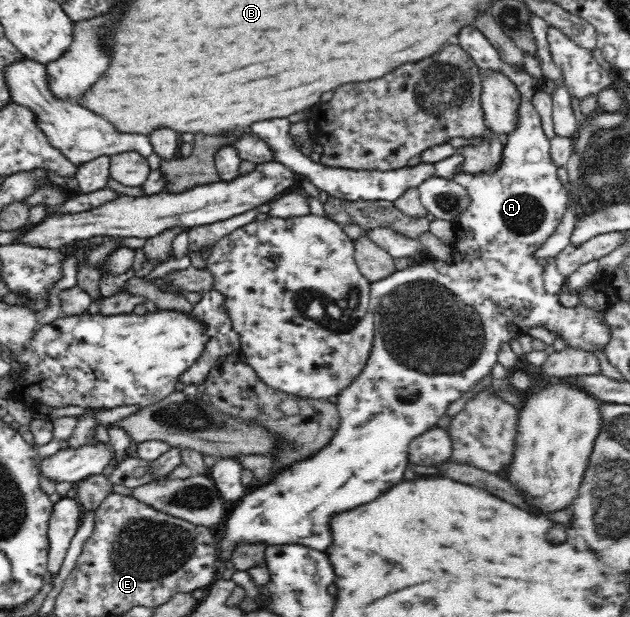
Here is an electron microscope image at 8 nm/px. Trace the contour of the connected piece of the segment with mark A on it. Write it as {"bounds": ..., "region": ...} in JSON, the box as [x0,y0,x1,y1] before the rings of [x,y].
{"bounds":[221,26,611,559],"region":[[[464,26],[457,34],[456,38],[457,43],[460,47],[468,52],[472,59],[475,61],[475,64],[481,70],[491,70],[491,71],[503,71],[513,84],[517,87],[517,90],[520,94],[519,108],[517,108],[517,118],[515,128],[511,129],[510,133],[506,134],[506,142],[504,144],[504,149],[502,152],[502,157],[500,158],[499,164],[496,166],[496,169],[492,171],[485,172],[476,172],[476,173],[467,173],[463,170],[460,170],[458,163],[459,159],[456,155],[451,155],[439,162],[435,163],[419,163],[418,165],[409,167],[409,168],[399,168],[399,170],[387,170],[381,172],[379,170],[351,170],[348,168],[339,168],[335,166],[327,166],[321,162],[313,161],[309,155],[305,155],[299,145],[295,143],[293,135],[291,135],[291,123],[287,118],[281,118],[281,120],[263,120],[263,122],[257,122],[257,124],[251,124],[252,132],[256,134],[267,146],[272,154],[272,160],[284,164],[287,168],[290,168],[292,171],[295,171],[299,176],[303,176],[309,180],[311,184],[314,184],[319,190],[325,191],[329,196],[340,198],[341,200],[346,201],[357,201],[365,200],[367,202],[373,202],[375,200],[387,200],[394,201],[396,198],[399,198],[403,194],[404,190],[407,190],[409,187],[418,187],[421,182],[425,182],[427,178],[446,178],[447,180],[452,180],[457,184],[460,184],[468,194],[469,204],[459,213],[459,216],[451,222],[453,225],[453,238],[452,241],[448,242],[450,248],[450,258],[449,260],[442,260],[434,257],[434,259],[429,259],[425,263],[411,263],[407,268],[403,270],[398,270],[387,276],[383,280],[377,280],[373,283],[370,283],[370,303],[369,303],[369,315],[374,318],[374,342],[370,355],[368,356],[367,362],[361,371],[361,374],[353,380],[353,383],[347,388],[344,388],[337,395],[336,407],[338,408],[340,414],[340,425],[335,433],[335,436],[331,439],[328,446],[323,448],[323,451],[315,454],[313,458],[309,460],[303,460],[303,462],[297,462],[293,464],[291,468],[287,470],[281,470],[277,476],[273,476],[268,483],[264,485],[259,485],[258,487],[251,486],[248,488],[247,493],[239,504],[235,505],[230,514],[227,516],[226,523],[226,534],[225,538],[222,541],[221,554],[222,558],[229,559],[230,554],[232,553],[233,547],[239,541],[247,541],[249,543],[263,542],[267,543],[267,546],[271,545],[287,545],[287,544],[299,544],[304,547],[313,548],[319,552],[327,553],[327,550],[331,548],[333,544],[333,531],[331,531],[331,520],[333,516],[337,514],[343,514],[343,512],[349,512],[349,510],[355,510],[363,504],[369,504],[373,500],[377,500],[381,494],[385,494],[387,490],[391,490],[393,486],[397,486],[401,480],[403,480],[403,472],[408,464],[408,448],[410,447],[411,441],[415,440],[417,436],[425,434],[431,428],[435,427],[438,420],[443,418],[445,411],[453,402],[457,402],[463,394],[467,394],[471,388],[475,388],[482,380],[487,378],[487,375],[492,374],[493,366],[497,364],[497,358],[499,358],[499,351],[501,350],[503,344],[511,345],[513,340],[518,339],[520,336],[529,335],[529,331],[534,328],[544,328],[547,332],[551,333],[553,336],[559,336],[561,340],[569,347],[569,349],[585,352],[603,352],[607,349],[607,346],[611,343],[611,326],[607,323],[606,312],[600,309],[595,309],[591,306],[578,307],[578,308],[567,308],[563,306],[563,303],[559,301],[559,294],[548,293],[545,289],[545,282],[543,281],[543,272],[545,272],[545,267],[540,265],[537,261],[538,258],[535,257],[535,252],[555,234],[559,222],[565,218],[565,213],[568,209],[569,204],[569,187],[567,184],[564,184],[559,179],[557,175],[558,166],[555,165],[553,161],[553,155],[551,155],[551,145],[554,143],[553,138],[549,138],[543,130],[541,125],[541,116],[539,112],[535,109],[533,105],[533,98],[535,94],[540,90],[540,87],[543,86],[543,78],[537,79],[535,76],[531,75],[525,67],[517,67],[517,65],[511,65],[507,61],[503,61],[499,56],[499,50],[497,50],[491,41],[476,27]]]}

